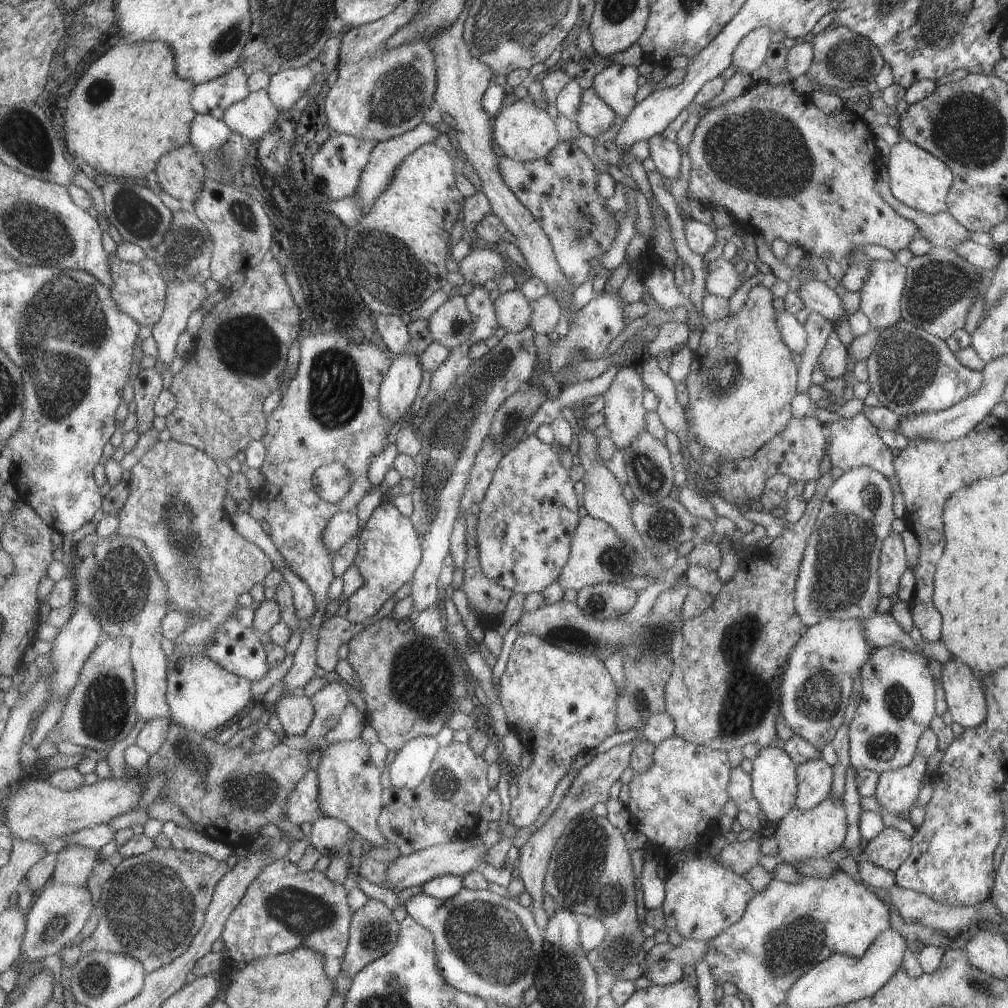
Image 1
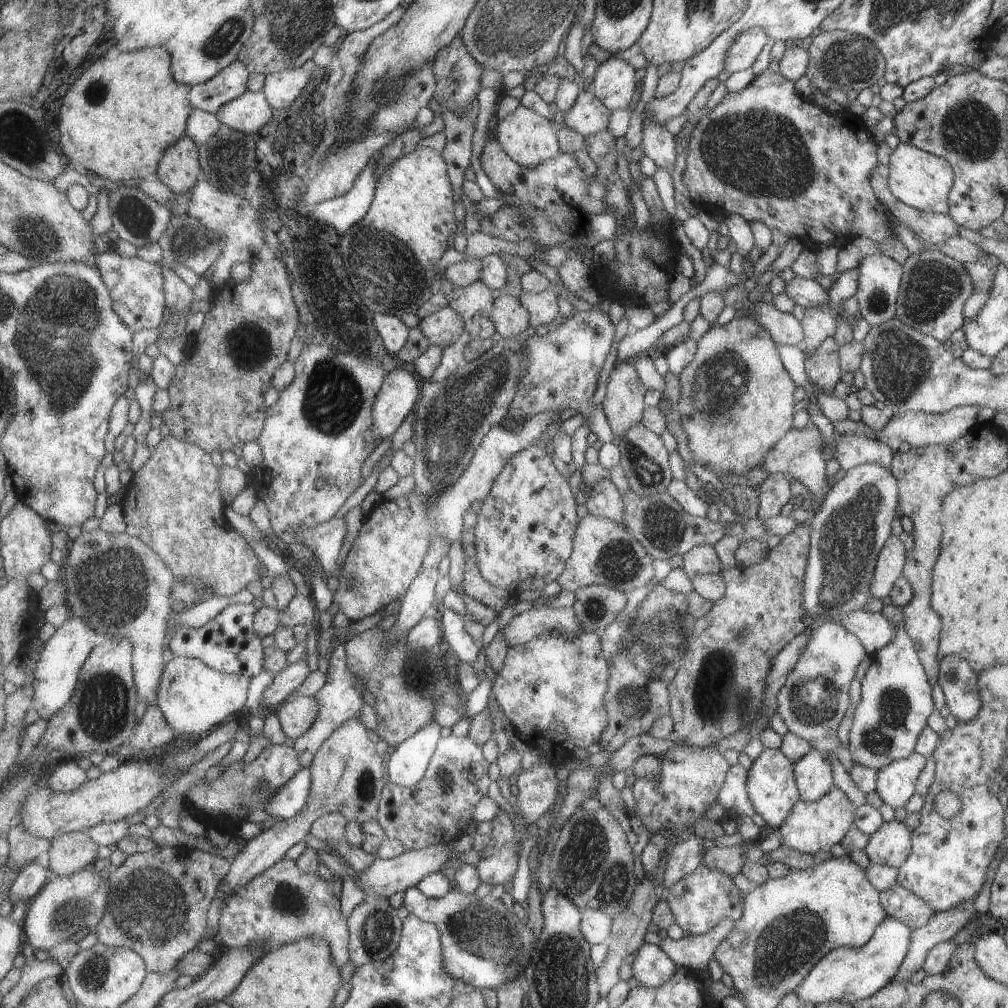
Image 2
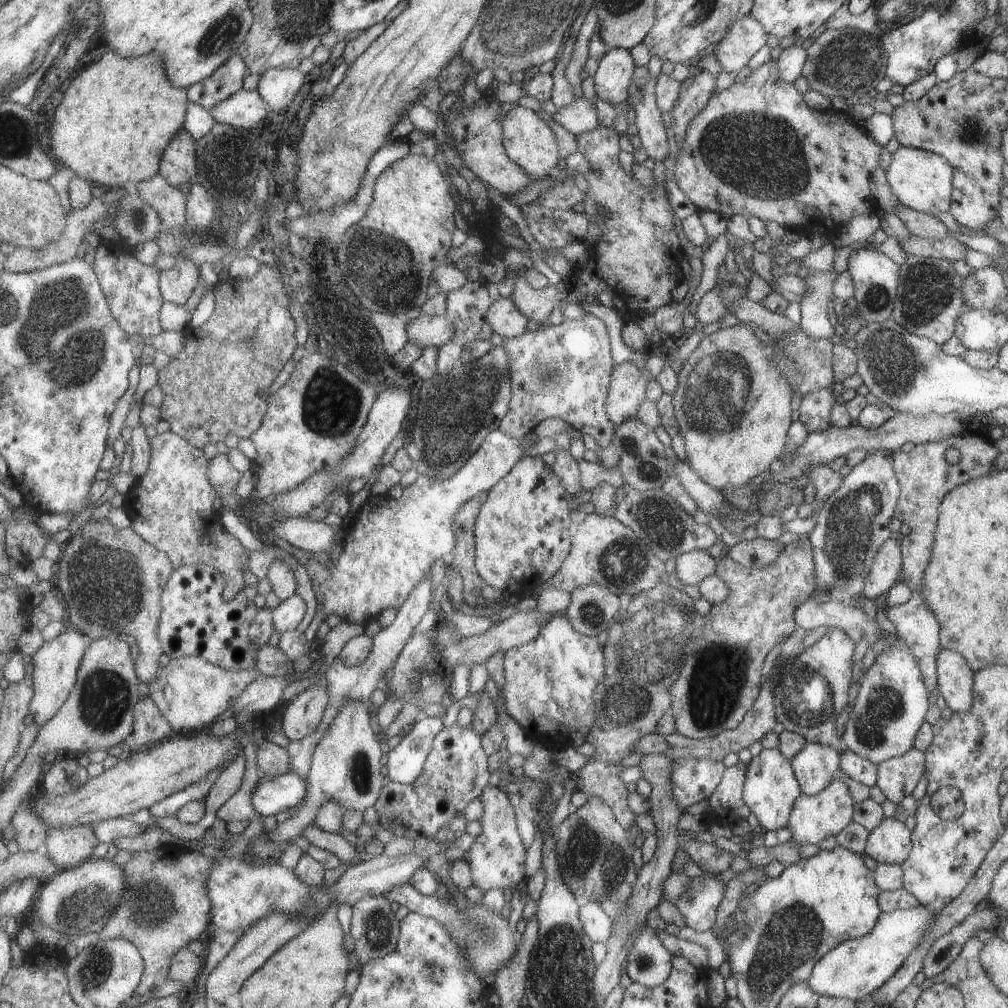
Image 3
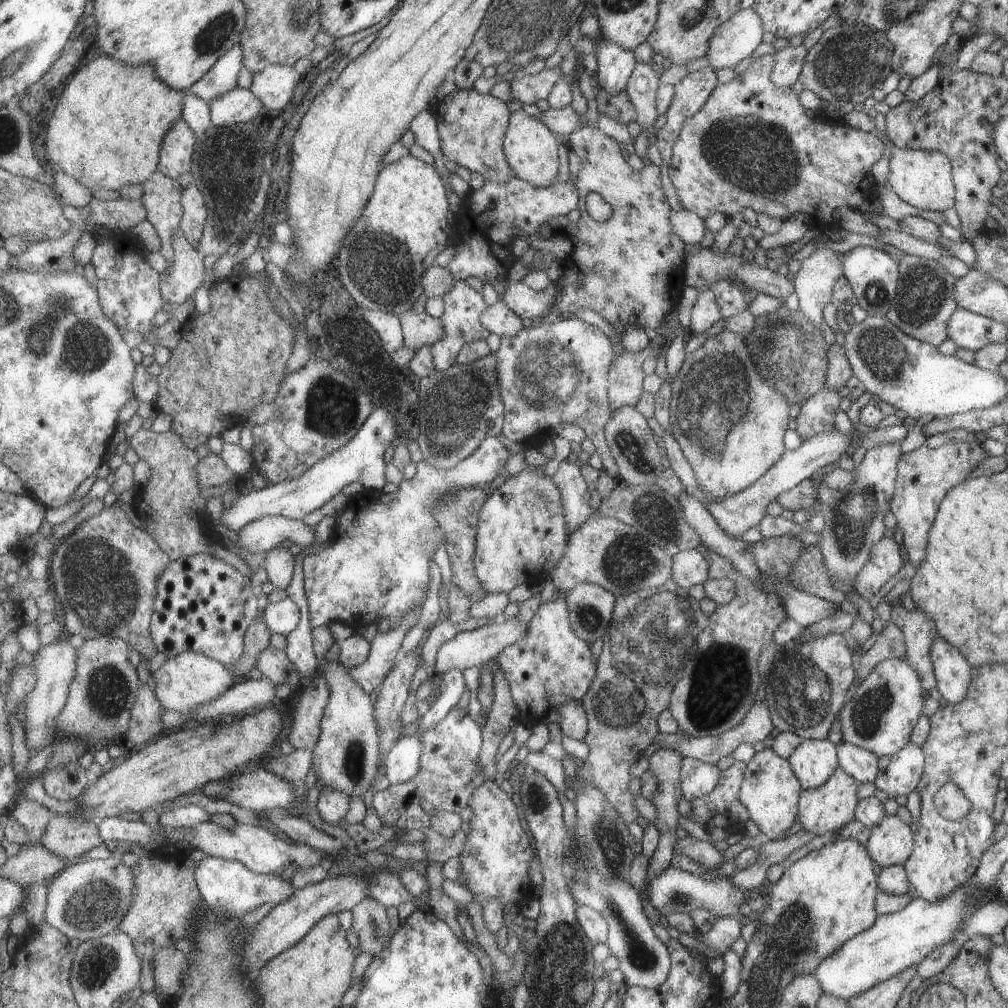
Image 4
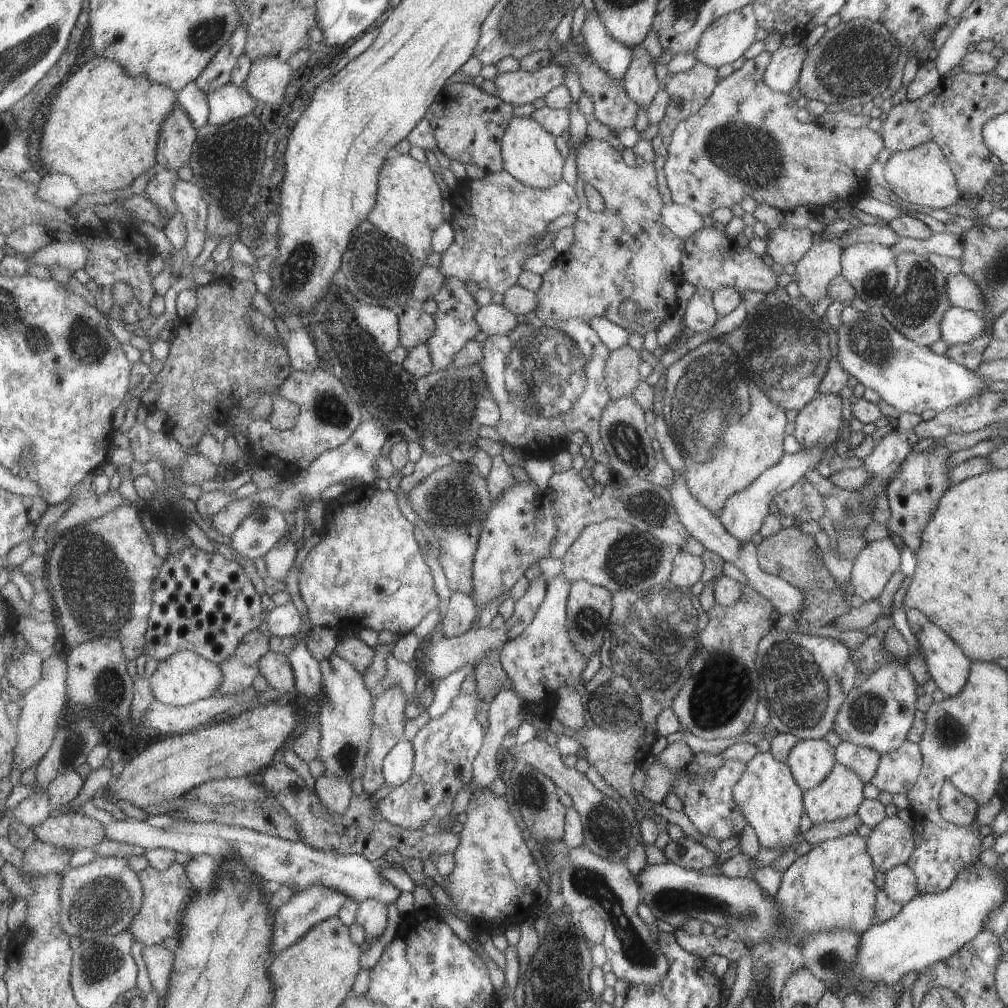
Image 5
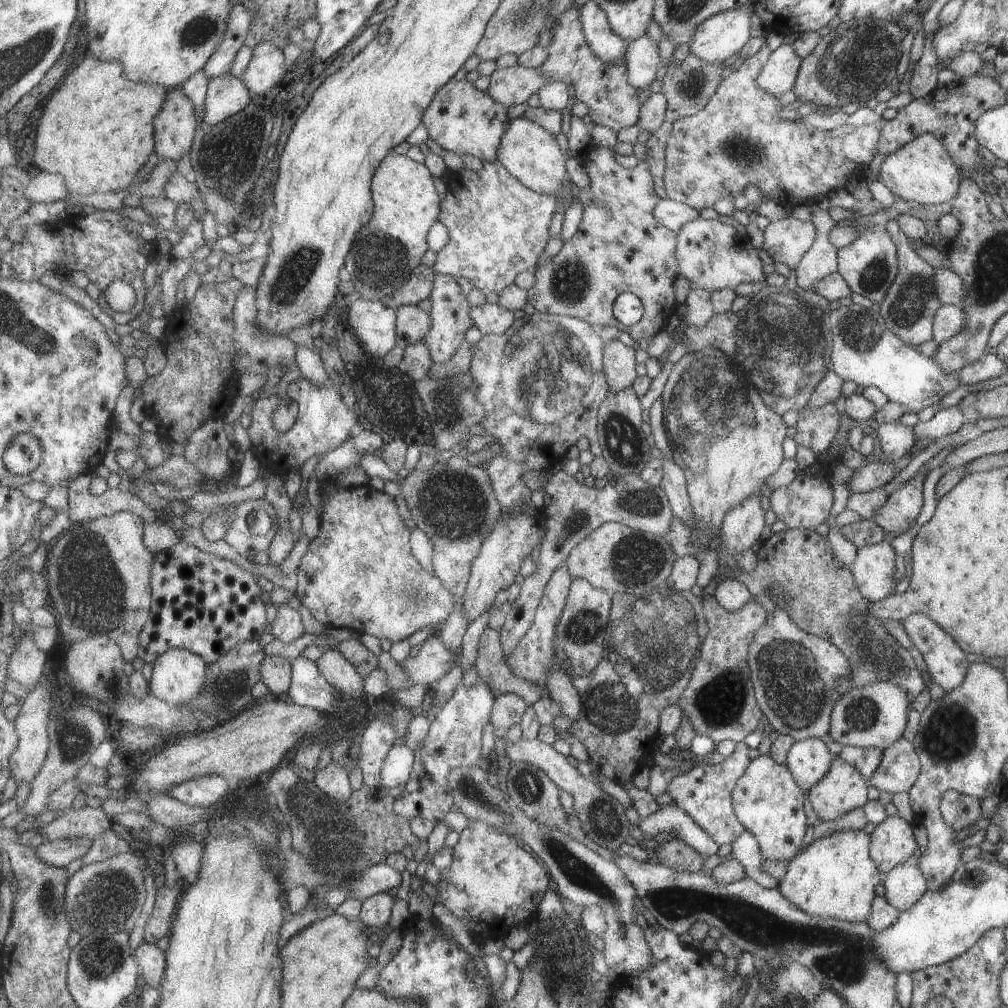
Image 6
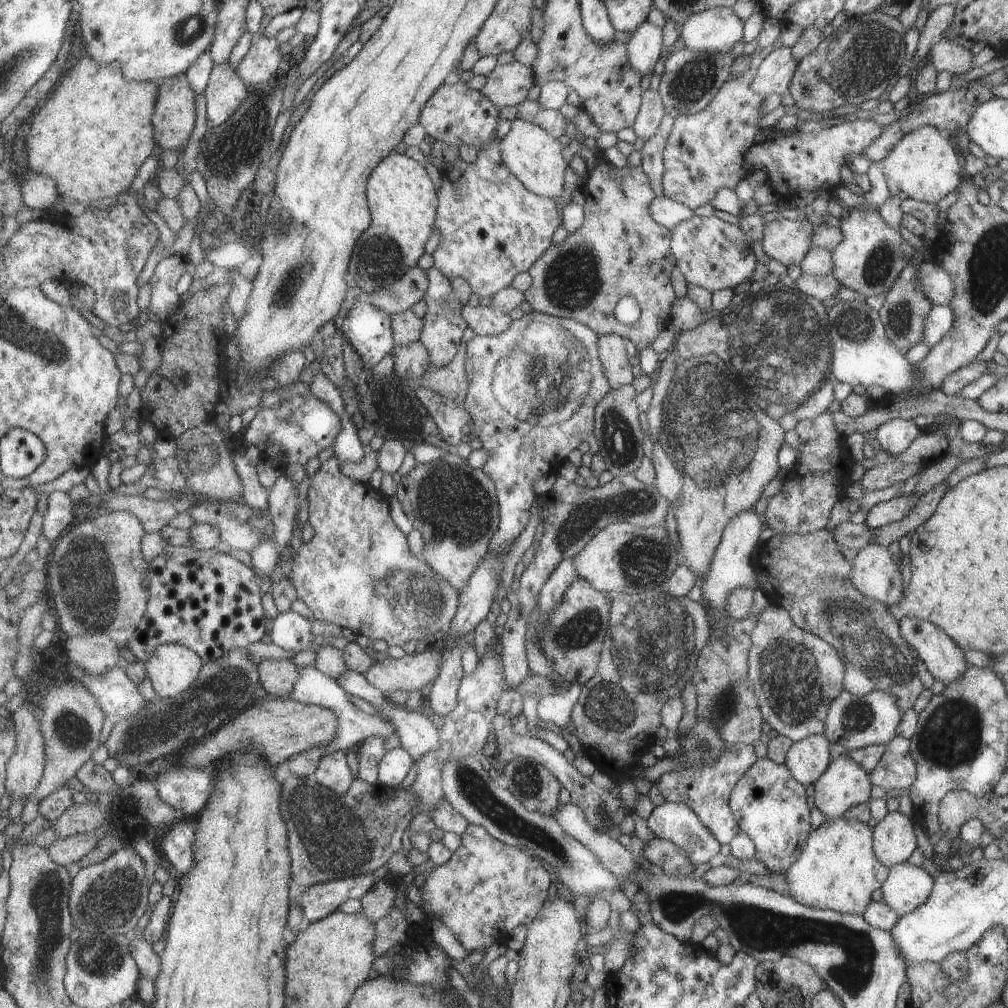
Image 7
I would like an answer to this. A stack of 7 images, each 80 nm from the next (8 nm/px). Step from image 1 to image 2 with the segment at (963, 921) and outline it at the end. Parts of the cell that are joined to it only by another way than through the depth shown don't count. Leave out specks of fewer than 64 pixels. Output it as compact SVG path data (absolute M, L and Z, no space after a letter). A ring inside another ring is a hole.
M895 885L879 893L887 916L903 921L912 929L920 927L935 913L923 899L917 898L901 885Z

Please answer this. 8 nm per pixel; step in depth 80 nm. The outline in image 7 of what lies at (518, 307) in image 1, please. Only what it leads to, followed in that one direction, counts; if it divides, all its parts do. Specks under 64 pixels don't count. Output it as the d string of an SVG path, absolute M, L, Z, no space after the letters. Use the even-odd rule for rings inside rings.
M467 304L462 310L470 328L479 335L498 335L505 332L514 320L509 314L488 307L469 307Z

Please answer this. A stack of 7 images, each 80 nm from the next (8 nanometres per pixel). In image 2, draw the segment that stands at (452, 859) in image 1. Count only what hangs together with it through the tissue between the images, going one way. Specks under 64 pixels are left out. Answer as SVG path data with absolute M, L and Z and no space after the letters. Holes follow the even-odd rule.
M441 843L416 851L406 850L392 859L382 859L377 856L367 870L356 872L356 879L353 881L366 895L393 896L395 892L403 893L407 889L419 885L425 875L439 872L438 870L443 868L443 864L447 864L451 854L453 852L444 843Z

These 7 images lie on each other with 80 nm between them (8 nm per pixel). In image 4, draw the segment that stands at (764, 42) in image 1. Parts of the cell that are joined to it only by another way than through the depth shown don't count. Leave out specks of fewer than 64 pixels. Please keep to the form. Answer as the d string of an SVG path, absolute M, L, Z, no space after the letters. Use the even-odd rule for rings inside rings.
M751 7L743 9L721 23L710 36L709 48L704 55L712 69L733 67L759 44L761 18Z

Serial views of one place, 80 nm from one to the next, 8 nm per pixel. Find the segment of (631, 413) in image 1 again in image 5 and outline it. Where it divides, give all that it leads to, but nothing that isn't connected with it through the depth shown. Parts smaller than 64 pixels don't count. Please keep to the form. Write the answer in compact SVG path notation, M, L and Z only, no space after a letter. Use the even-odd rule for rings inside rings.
M629 344L611 351L606 364L606 381L613 399L633 395L640 385L643 380L639 372L641 353Z

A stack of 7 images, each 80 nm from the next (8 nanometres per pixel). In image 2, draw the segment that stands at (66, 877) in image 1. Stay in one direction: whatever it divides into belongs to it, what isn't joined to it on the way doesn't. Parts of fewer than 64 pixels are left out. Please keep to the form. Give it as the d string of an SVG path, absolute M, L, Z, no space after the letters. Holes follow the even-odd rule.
M88 830L57 835L47 852L52 876L69 876L91 867L98 858L99 848L101 845L91 838Z

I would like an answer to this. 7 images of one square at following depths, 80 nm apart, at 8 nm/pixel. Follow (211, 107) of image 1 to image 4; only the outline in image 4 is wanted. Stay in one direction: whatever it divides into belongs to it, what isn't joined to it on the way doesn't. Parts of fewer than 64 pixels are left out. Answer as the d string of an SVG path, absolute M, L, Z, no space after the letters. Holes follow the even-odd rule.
M239 42L226 55L223 55L214 67L190 88L190 91L210 104L214 98L238 86L238 74L243 67L244 48Z

